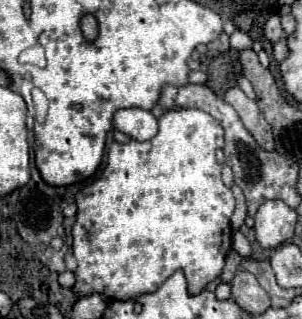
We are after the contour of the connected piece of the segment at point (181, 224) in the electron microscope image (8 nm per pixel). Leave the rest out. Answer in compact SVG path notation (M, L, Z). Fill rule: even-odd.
M200 109L166 111L158 119L158 133L148 141L114 141L104 171L76 195L80 211L72 227L72 255L78 267L72 291L80 297L100 293L126 301L154 293L178 269L184 271L192 295L202 293L208 283L218 279L226 253L232 249L230 215L234 211L234 195L222 183L222 167L216 161L216 149L222 145L224 129L220 129L220 121Z

